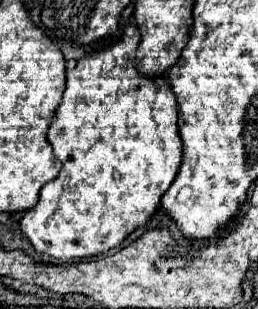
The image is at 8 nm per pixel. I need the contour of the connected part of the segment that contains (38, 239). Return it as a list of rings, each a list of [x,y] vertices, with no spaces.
[[[125,25],[119,41],[91,51],[73,71],[67,71],[67,85],[47,133],[53,153],[63,163],[63,169],[57,179],[41,189],[39,203],[25,211],[21,219],[21,231],[39,253],[63,261],[107,253],[151,219],[159,207],[161,195],[171,187],[177,175],[181,165],[181,137],[177,131],[175,95],[171,95],[171,87],[163,77],[139,77],[135,67],[137,45],[137,25]]]

